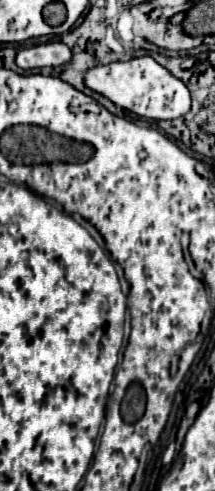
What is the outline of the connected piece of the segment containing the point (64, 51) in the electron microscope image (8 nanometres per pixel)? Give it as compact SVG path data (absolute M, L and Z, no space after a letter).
M50 42L50 44L40 44L32 48L24 48L16 52L16 66L22 70L32 70L32 68L56 68L64 66L72 60L72 52L66 44L62 42Z

